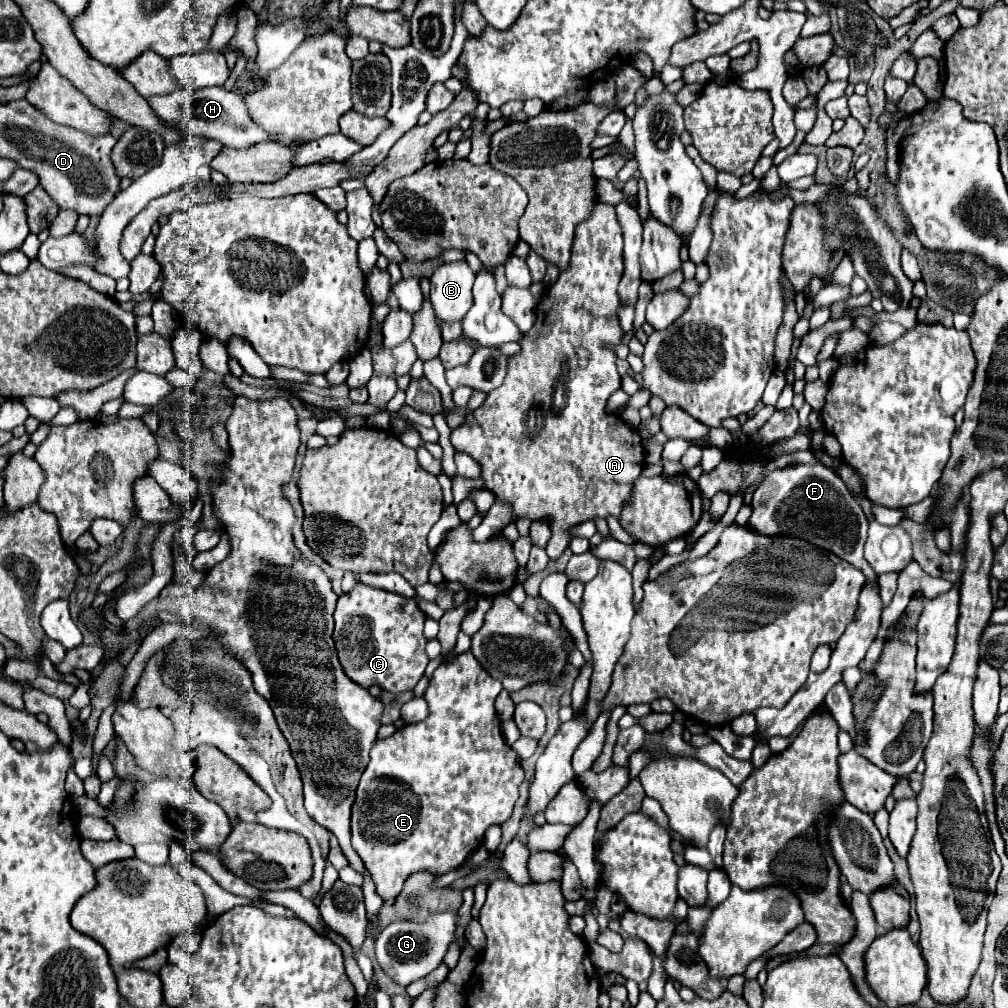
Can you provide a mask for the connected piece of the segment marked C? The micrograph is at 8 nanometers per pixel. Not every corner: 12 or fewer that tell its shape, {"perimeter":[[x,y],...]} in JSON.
{"perimeter":[[358,583],[332,637],[352,681],[392,693],[428,665],[414,599]]}

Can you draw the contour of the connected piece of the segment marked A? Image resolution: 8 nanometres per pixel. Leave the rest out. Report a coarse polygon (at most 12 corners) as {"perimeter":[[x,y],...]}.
{"perimeter":[[598,201],[450,435],[516,519],[618,517],[622,231]]}

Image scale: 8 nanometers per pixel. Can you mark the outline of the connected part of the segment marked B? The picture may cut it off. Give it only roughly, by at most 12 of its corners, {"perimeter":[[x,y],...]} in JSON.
{"perimeter":[[442,263],[430,277],[440,321],[460,321],[472,307],[474,271]]}

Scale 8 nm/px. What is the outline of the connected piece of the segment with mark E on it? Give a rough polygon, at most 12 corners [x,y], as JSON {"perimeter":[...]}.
{"perimeter":[[472,651],[374,743],[352,847],[384,901],[512,815],[524,773]]}

